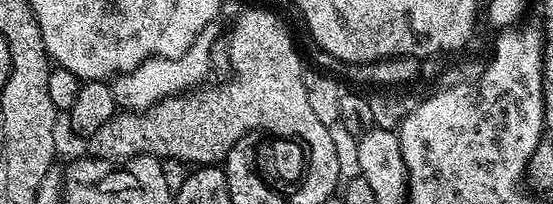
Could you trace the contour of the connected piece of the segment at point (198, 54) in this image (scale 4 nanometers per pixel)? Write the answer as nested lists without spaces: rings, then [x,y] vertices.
[[[220,21],[207,24],[199,36],[195,36],[195,44],[183,52],[183,56],[178,58],[149,58],[143,64],[136,66],[128,74],[123,74],[112,79],[111,85],[113,95],[118,107],[129,112],[145,110],[149,106],[154,106],[162,98],[169,98],[172,94],[184,94],[200,87],[201,82],[209,74],[209,65],[213,62],[213,45],[217,42],[217,37],[222,37],[223,26]]]

